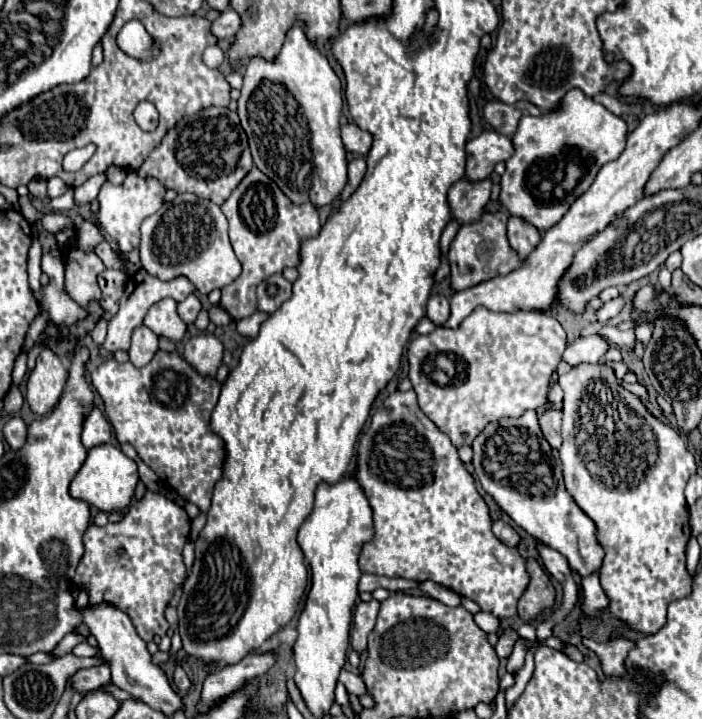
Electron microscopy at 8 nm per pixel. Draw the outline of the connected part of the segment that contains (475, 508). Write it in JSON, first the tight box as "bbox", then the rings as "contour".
{"bbox":[357,390,529,620],"contour":[[[397,390],[383,402],[383,406],[373,414],[369,430],[361,436],[357,452],[357,478],[371,502],[375,518],[375,538],[365,544],[359,556],[361,572],[387,578],[411,578],[419,582],[431,580],[447,586],[459,596],[475,600],[481,610],[493,612],[503,620],[515,616],[517,602],[529,584],[525,560],[517,548],[505,546],[491,532],[489,506],[477,492],[473,476],[459,460],[457,448],[453,448],[449,436],[439,432],[439,428],[417,408],[413,390]]]}

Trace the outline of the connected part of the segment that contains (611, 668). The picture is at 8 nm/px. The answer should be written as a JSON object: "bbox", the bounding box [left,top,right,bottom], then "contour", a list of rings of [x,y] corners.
{"bbox":[583,638,633,676],"contour":[[[589,638],[583,640],[587,648],[591,648],[603,664],[603,672],[611,676],[623,676],[625,674],[625,658],[629,648],[633,648],[631,640],[625,638],[611,638],[609,642],[593,642]]]}

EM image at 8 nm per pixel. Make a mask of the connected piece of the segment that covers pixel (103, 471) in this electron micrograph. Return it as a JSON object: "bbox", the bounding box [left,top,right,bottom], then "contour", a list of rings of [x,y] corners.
{"bbox":[69,444,139,512],"contour":[[[101,444],[87,452],[87,460],[81,466],[81,470],[75,476],[75,484],[69,488],[71,496],[77,500],[85,500],[87,504],[103,510],[103,512],[123,512],[135,492],[139,474],[137,464],[127,458],[117,446],[113,444]]]}

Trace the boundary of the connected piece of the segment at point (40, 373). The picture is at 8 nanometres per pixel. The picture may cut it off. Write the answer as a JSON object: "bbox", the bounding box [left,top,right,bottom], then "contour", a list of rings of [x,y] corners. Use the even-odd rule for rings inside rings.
{"bbox":[27,350,67,416],"contour":[[[43,350],[37,358],[35,368],[27,378],[27,402],[37,416],[49,414],[59,402],[67,382],[67,370],[63,362],[51,352]]]}

